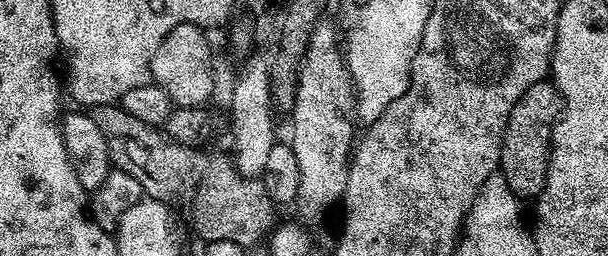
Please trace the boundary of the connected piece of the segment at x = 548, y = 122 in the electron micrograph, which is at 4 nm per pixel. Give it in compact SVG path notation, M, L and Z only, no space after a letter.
M545 79L534 83L514 103L514 111L510 111L510 119L506 123L506 131L502 139L499 172L504 176L504 183L510 187L513 198L535 199L540 196L548 174L548 151L552 143L552 128L562 116L560 92L551 80Z

